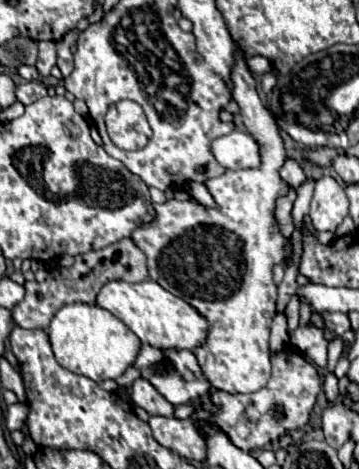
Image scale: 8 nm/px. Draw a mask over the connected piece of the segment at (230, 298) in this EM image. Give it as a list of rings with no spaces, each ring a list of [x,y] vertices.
[[[235,52],[235,68],[231,72],[233,80],[233,100],[239,104],[243,124],[247,134],[253,136],[259,144],[261,164],[249,170],[227,170],[225,174],[207,180],[207,190],[215,200],[215,208],[203,206],[199,200],[167,200],[163,204],[153,204],[155,218],[147,224],[141,224],[133,230],[131,240],[137,248],[143,250],[147,256],[149,278],[161,284],[167,292],[183,298],[189,302],[205,320],[207,320],[207,340],[193,348],[203,376],[211,382],[213,388],[225,392],[257,392],[267,384],[271,374],[269,362],[269,326],[275,316],[275,300],[277,300],[277,286],[273,282],[273,268],[277,264],[285,264],[287,260],[287,238],[281,234],[275,206],[277,198],[287,196],[291,186],[281,178],[281,168],[287,160],[283,138],[279,128],[271,116],[271,112],[263,106],[255,80],[247,70],[245,58]]]

